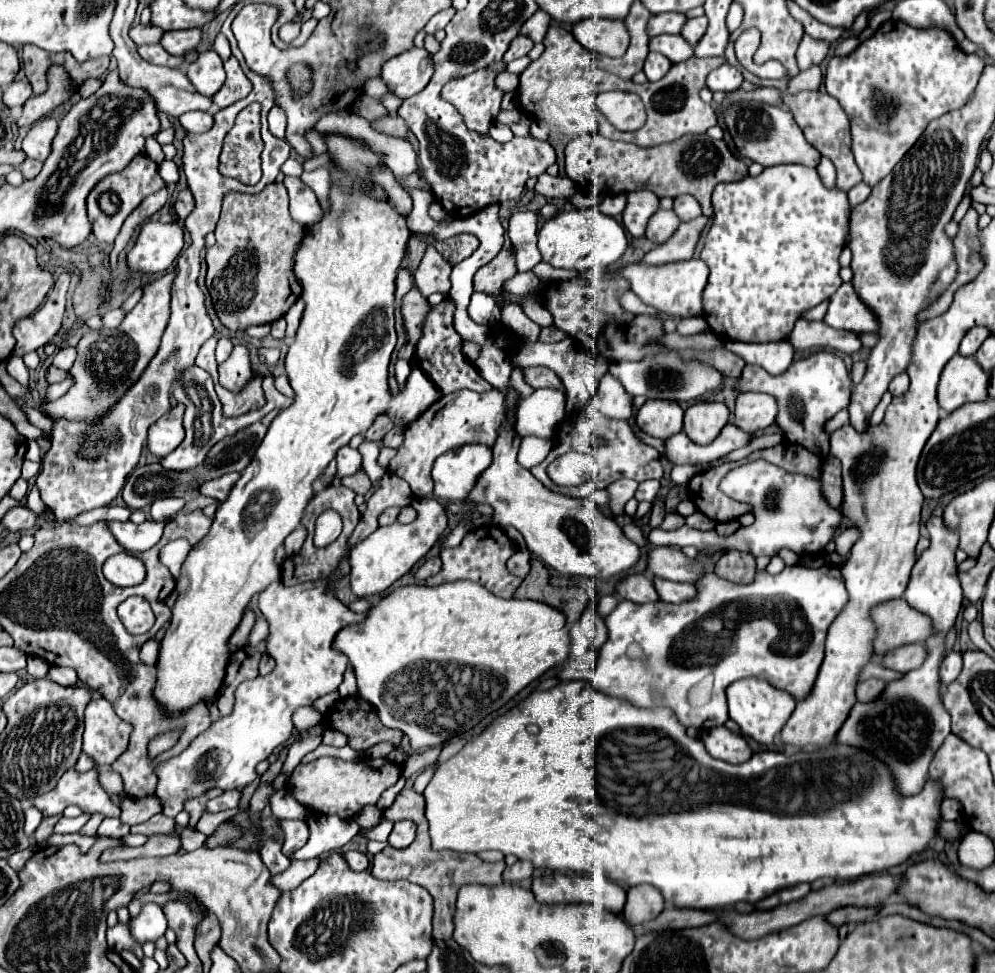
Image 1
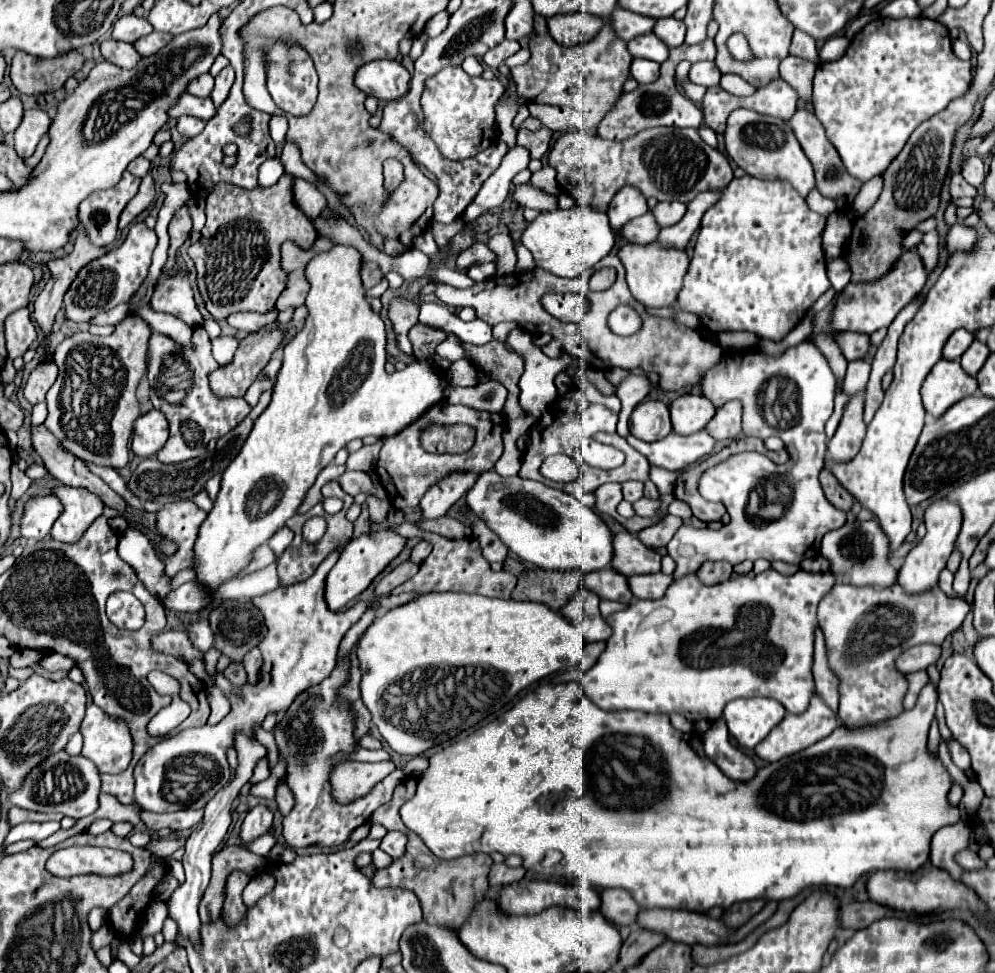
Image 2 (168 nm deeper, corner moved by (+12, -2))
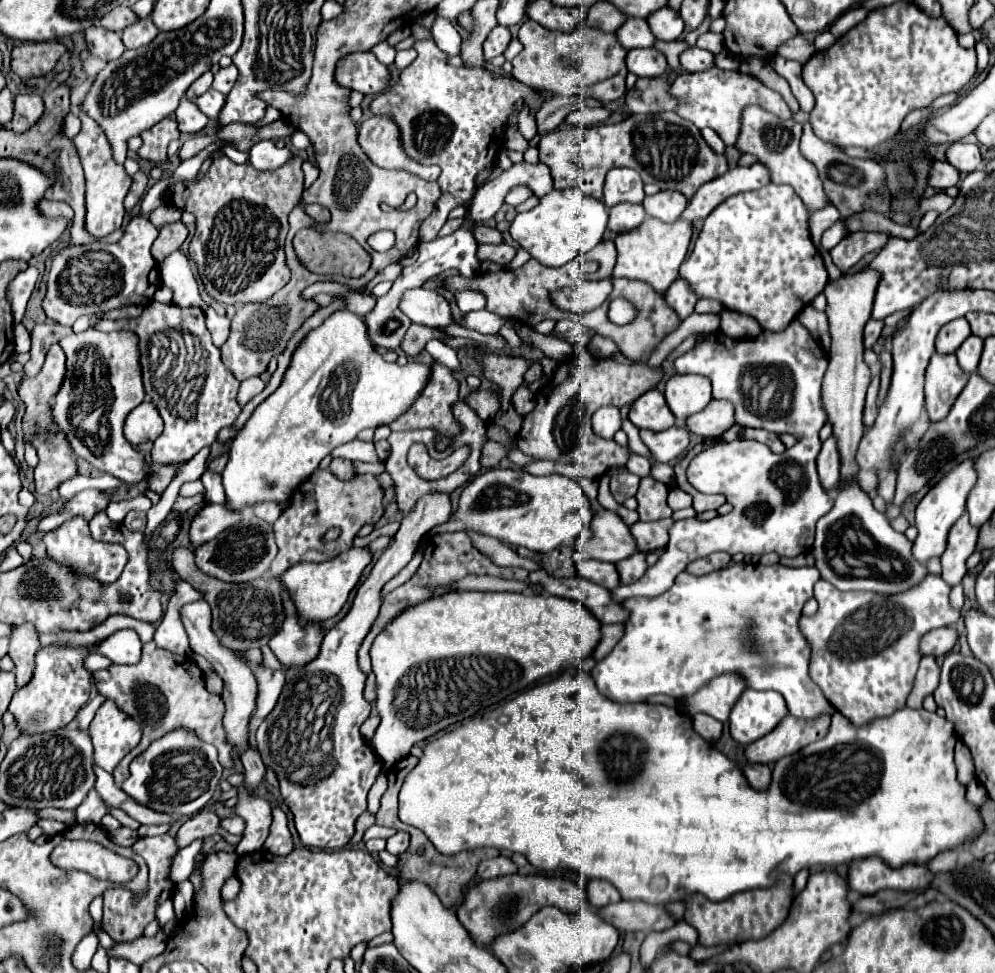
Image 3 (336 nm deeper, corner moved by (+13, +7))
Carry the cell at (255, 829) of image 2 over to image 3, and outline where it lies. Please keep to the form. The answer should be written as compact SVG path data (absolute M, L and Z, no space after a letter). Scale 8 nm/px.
M250 748L246 750L246 754L242 756L242 764L244 764L244 788L248 792L256 792L262 778L264 778L264 772L266 772L266 766L264 762L260 760L260 754L256 748Z

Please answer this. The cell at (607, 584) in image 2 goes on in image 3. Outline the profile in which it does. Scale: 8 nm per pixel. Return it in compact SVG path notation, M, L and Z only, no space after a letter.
M582 560L576 564L578 568L578 576L598 584L598 586L604 586L608 590L614 590L620 586L620 576L618 576L618 570L614 564L610 562L600 562L600 560Z

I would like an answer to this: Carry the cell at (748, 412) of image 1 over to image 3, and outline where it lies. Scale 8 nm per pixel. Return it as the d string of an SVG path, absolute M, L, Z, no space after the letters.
M712 400L700 414L686 420L692 434L704 438L720 438L734 426L734 406L728 400Z

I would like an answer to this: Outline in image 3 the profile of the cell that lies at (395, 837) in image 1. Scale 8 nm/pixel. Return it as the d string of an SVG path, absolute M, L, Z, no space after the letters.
M396 832L394 836L390 836L388 838L388 846L386 846L386 850L390 852L390 854L402 854L402 852L406 852L408 850L408 842L410 842L410 834L408 832Z

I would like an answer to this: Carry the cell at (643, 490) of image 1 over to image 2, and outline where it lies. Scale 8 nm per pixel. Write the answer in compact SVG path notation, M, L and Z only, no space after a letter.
M637 481L621 483L621 489L623 489L623 499L629 503L635 503L643 497L643 483L637 483Z

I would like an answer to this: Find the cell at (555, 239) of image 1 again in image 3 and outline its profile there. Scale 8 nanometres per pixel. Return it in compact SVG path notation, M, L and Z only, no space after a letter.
M554 190L540 198L538 206L522 212L510 226L512 238L544 266L564 266L572 258L596 248L608 226L608 210L602 200L588 198L582 190Z

